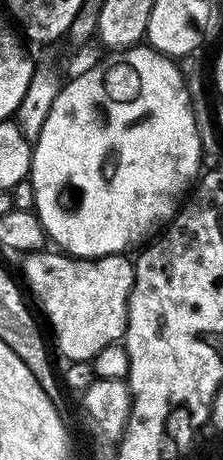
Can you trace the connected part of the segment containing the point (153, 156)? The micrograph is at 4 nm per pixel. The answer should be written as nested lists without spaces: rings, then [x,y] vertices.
[[[148,46],[113,50],[108,55],[109,57],[106,60],[91,65],[86,72],[79,73],[74,80],[67,81],[66,79],[60,85],[58,96],[51,105],[42,132],[38,134],[36,143],[32,145],[33,162],[29,165],[29,175],[27,177],[33,183],[35,211],[46,237],[52,243],[54,240],[57,243],[54,245],[60,251],[70,256],[80,256],[82,260],[97,260],[101,256],[116,256],[128,253],[130,251],[128,248],[134,247],[133,249],[136,249],[138,246],[144,245],[154,234],[160,233],[169,221],[177,215],[187,193],[194,187],[195,181],[202,171],[201,164],[203,165],[201,143],[195,126],[193,107],[189,101],[189,88],[185,85],[186,73],[177,69],[178,61],[163,55],[161,52],[156,52]]]

